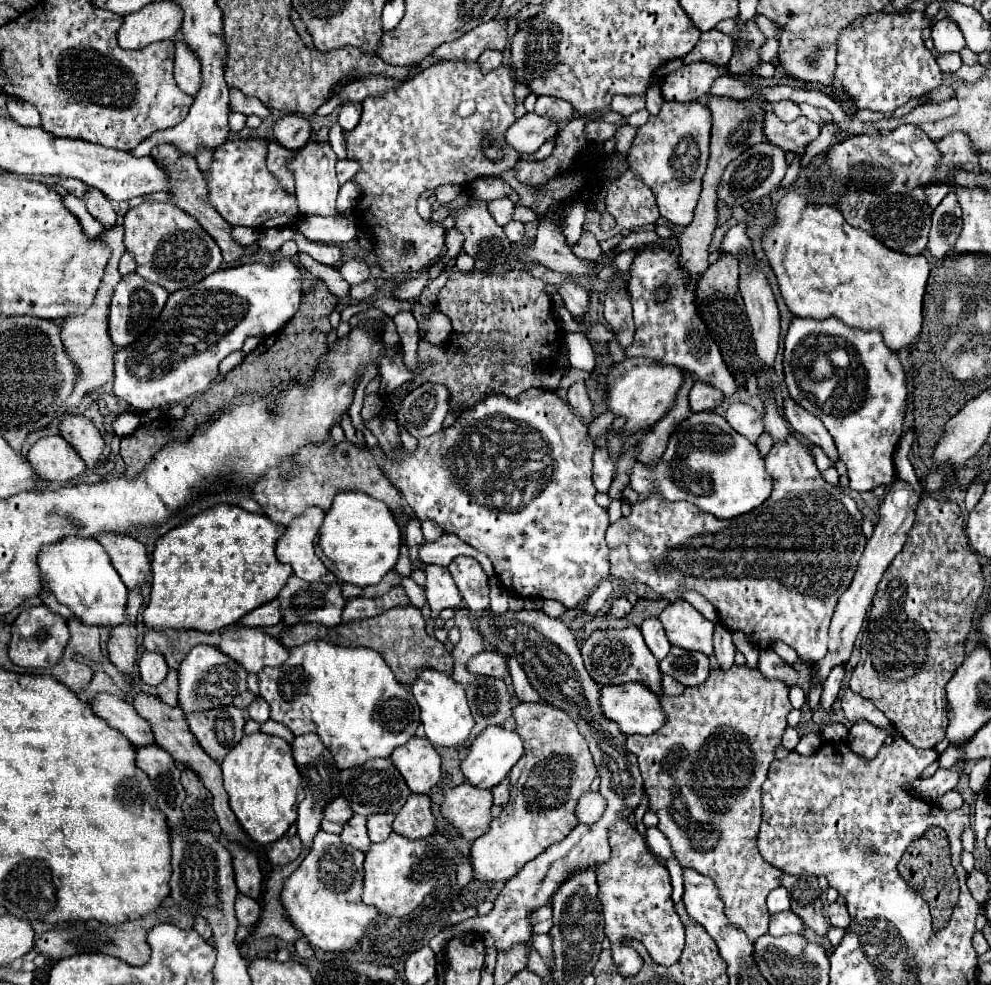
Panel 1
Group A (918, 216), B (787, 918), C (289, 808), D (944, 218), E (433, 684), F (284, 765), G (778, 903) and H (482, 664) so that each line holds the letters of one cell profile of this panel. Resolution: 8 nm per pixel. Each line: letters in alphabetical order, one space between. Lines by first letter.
A
B
C F
D
E
G
H

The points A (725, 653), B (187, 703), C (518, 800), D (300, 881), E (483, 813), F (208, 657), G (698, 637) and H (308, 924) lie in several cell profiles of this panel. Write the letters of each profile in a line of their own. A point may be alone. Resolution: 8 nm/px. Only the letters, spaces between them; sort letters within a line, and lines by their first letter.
A
B F
C
D H
E
G

